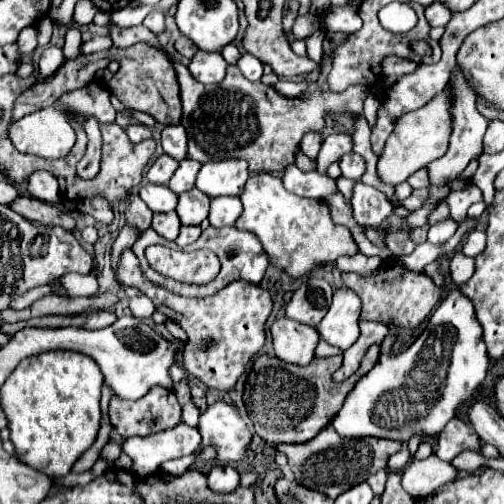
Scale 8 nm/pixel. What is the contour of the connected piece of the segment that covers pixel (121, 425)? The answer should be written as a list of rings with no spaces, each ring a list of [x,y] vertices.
[[[151,389],[137,401],[121,401],[119,397],[111,397],[109,419],[121,437],[145,437],[179,425],[181,405],[173,391]]]

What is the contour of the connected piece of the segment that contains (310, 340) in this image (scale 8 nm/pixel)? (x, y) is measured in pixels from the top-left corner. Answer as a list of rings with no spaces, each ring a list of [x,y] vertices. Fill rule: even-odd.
[[[287,317],[275,319],[271,325],[271,337],[275,355],[281,361],[293,365],[307,365],[313,359],[319,341],[319,333],[313,327],[291,321]]]

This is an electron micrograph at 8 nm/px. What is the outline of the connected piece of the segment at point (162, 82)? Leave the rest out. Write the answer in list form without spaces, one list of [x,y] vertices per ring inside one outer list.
[[[137,43],[127,49],[109,49],[103,53],[103,57],[109,57],[111,61],[119,61],[119,71],[113,75],[113,79],[107,83],[111,91],[121,99],[123,105],[145,111],[153,115],[163,125],[179,125],[181,123],[181,97],[179,97],[179,81],[173,67],[173,61],[161,53],[159,49],[153,49],[147,43]]]

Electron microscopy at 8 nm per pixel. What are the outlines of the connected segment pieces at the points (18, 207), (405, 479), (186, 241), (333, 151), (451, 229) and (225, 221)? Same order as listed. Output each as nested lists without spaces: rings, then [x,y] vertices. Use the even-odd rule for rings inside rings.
[[[21,195],[13,203],[9,203],[9,207],[15,213],[19,213],[25,219],[35,221],[35,223],[59,225],[59,227],[69,229],[69,231],[73,231],[73,227],[75,227],[75,219],[71,217],[71,213],[65,213],[61,207],[45,203],[45,201],[39,201],[39,199],[33,199],[33,197],[23,197]]]
[[[431,455],[425,461],[413,459],[403,471],[401,484],[411,497],[423,499],[443,483],[455,479],[455,475],[457,475],[457,469],[451,463],[445,463],[435,455]]]
[[[181,227],[179,237],[175,239],[175,243],[179,247],[185,247],[185,245],[191,245],[193,241],[197,241],[199,235],[201,235],[201,227]]]
[[[339,133],[339,135],[327,135],[321,143],[321,151],[317,157],[317,171],[323,173],[323,169],[327,169],[333,161],[339,161],[341,155],[353,151],[353,139],[347,133]]]
[[[447,217],[447,219],[443,219],[443,221],[439,221],[439,223],[435,223],[435,225],[431,225],[429,227],[429,241],[431,243],[443,243],[443,241],[447,241],[453,233],[457,231],[457,221],[453,219],[453,217]]]
[[[215,197],[215,199],[211,199],[209,223],[217,229],[235,225],[241,211],[243,211],[243,205],[241,205],[239,197]]]

